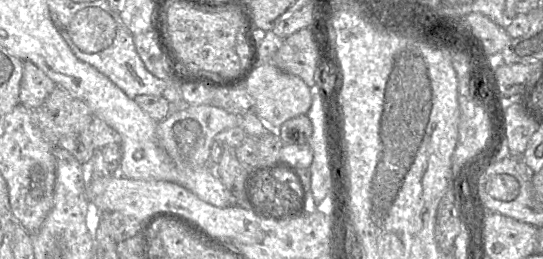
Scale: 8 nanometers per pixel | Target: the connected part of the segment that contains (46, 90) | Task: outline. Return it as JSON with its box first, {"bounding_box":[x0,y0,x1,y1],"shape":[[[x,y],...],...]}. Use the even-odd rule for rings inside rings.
{"bounding_box":[20,61,55,110],"shape":[[[22,61],[23,75],[20,83],[20,104],[29,110],[37,109],[55,88],[54,82],[30,61]]]}

